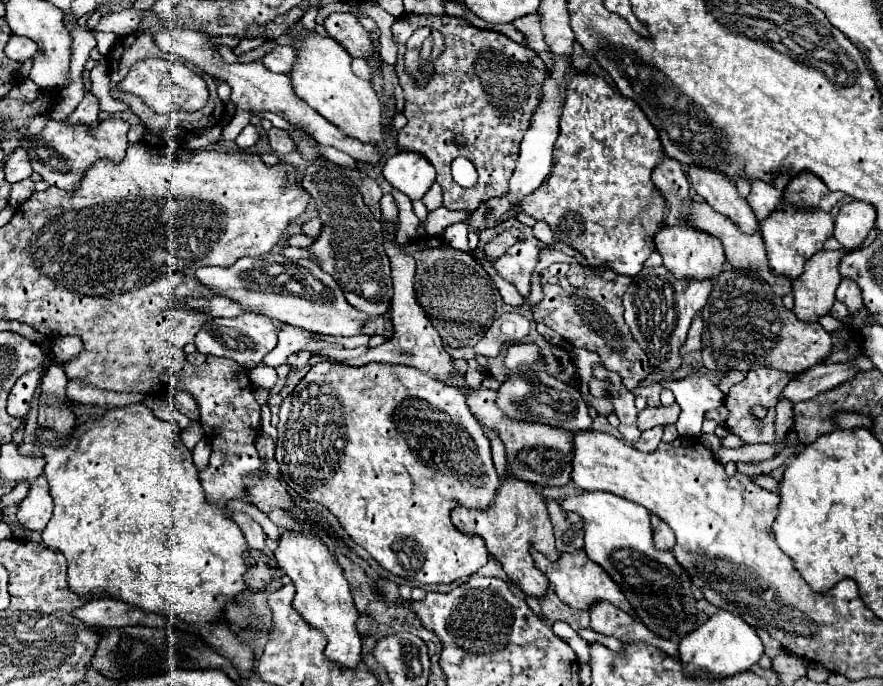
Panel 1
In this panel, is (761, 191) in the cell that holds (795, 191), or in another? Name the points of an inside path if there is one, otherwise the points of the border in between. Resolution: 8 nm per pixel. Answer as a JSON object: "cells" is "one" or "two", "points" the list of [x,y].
{"cells":"two","points":[[782,202],[782,196],[784,195],[785,187],[787,186],[787,183],[790,182],[790,180],[793,178],[793,175]]}

